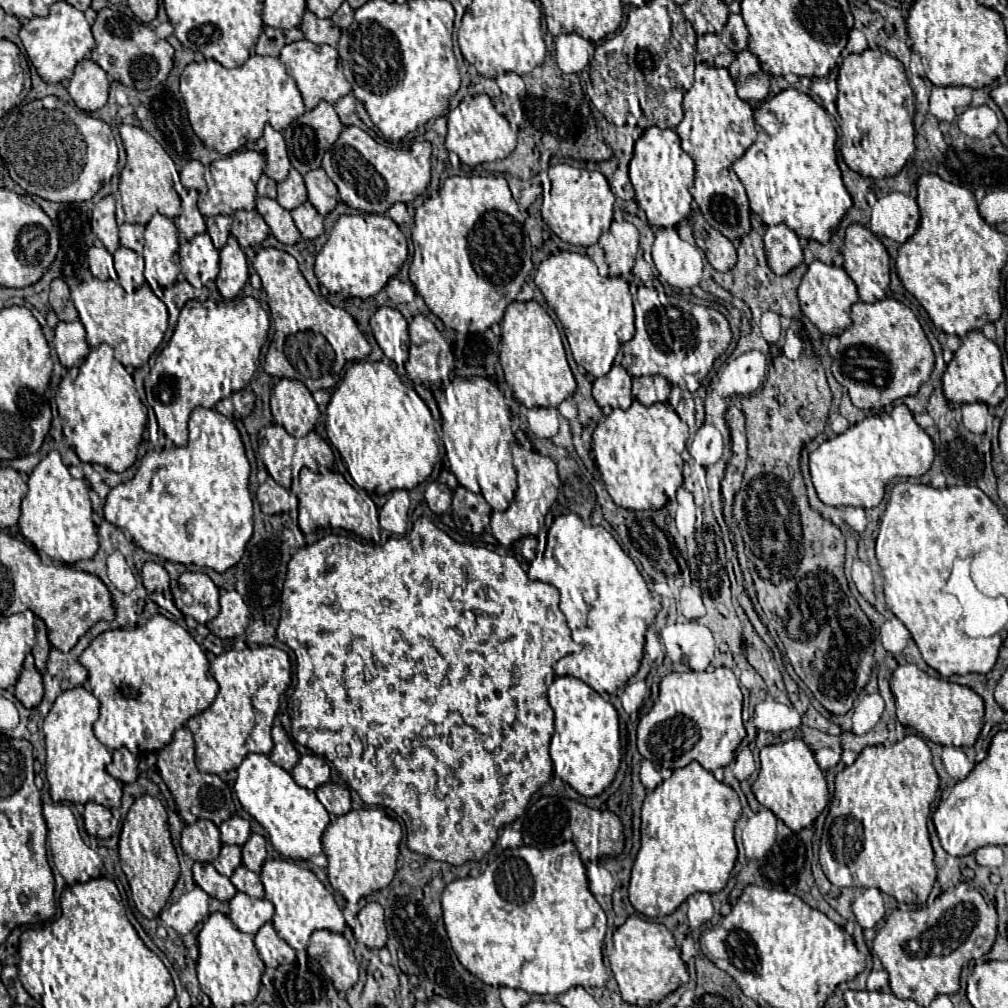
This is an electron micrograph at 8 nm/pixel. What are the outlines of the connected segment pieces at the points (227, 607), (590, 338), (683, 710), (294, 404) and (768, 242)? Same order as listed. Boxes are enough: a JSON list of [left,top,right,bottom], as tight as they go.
[[210,590,250,638],[534,251,634,376],[638,668,746,772],[270,378,320,436],[764,224,802,276]]

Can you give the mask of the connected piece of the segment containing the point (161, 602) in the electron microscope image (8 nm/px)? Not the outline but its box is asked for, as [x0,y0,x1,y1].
[149,590,184,620]

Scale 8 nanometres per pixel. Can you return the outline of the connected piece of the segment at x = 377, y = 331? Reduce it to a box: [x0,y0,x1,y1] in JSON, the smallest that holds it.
[370,306,408,368]

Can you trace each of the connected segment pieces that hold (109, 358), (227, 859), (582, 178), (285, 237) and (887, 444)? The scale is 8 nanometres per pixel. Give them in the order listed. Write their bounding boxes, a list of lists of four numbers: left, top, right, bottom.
[[56,344,147,472],[212,844,242,876],[542,164,614,246],[256,196,302,244],[810,404,934,508]]

